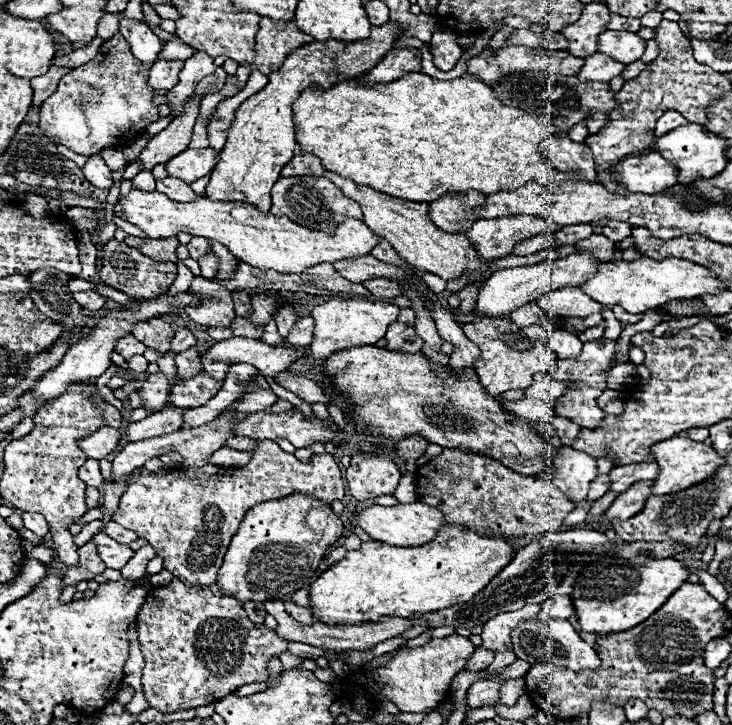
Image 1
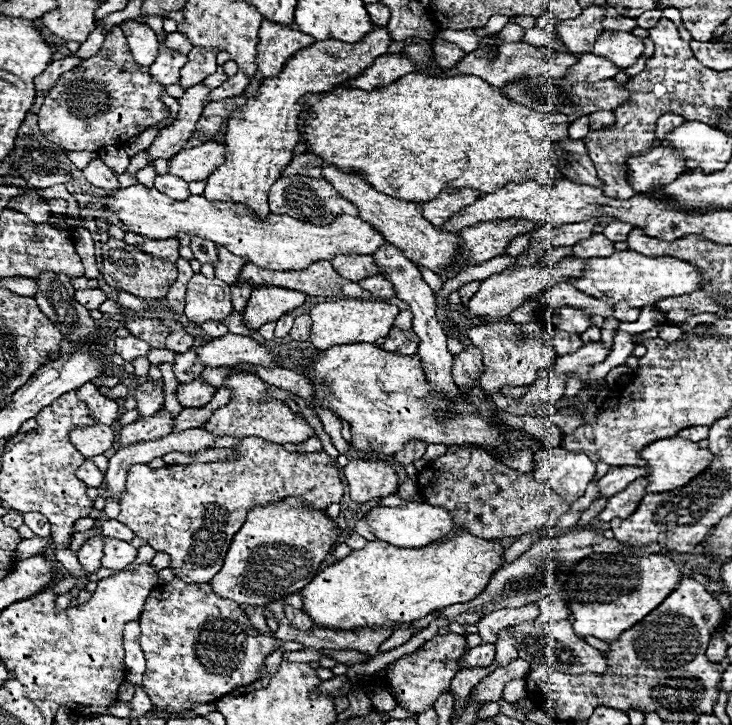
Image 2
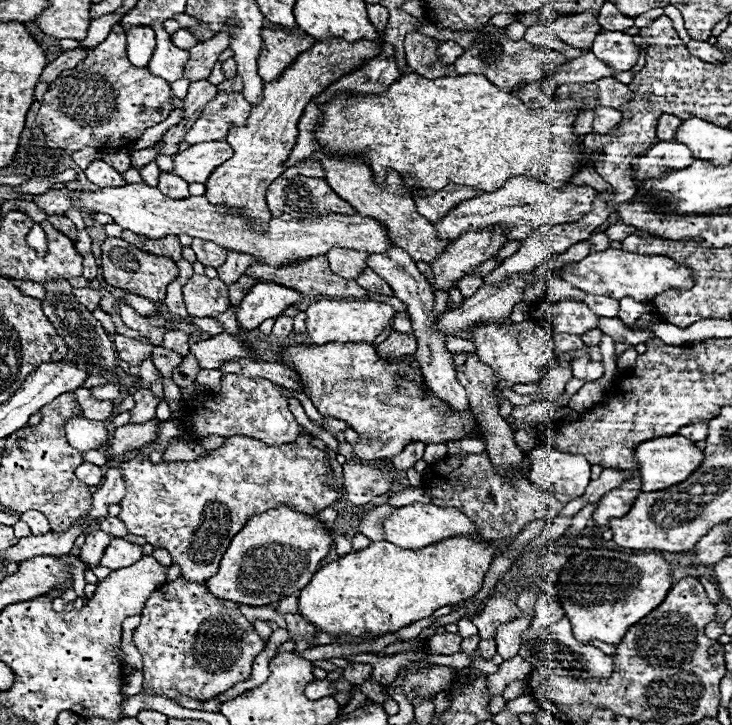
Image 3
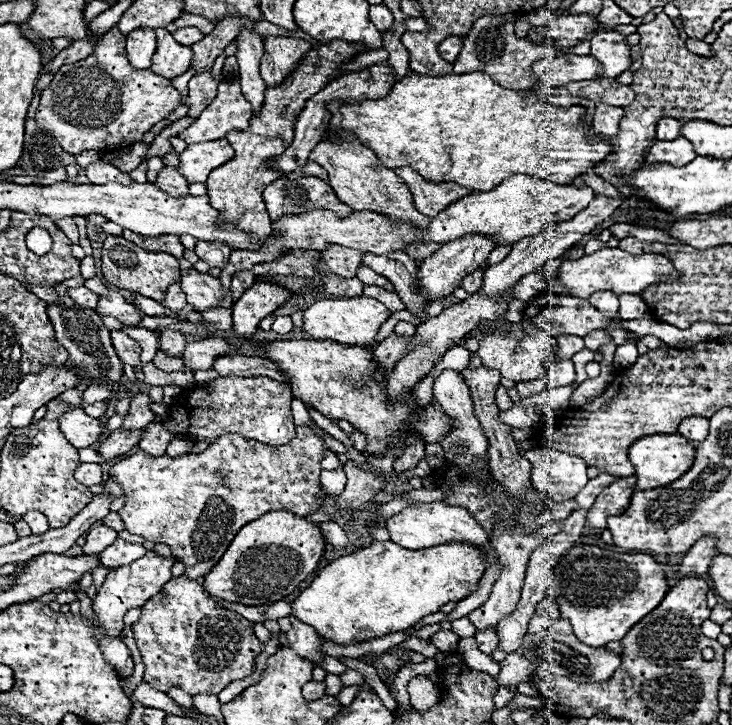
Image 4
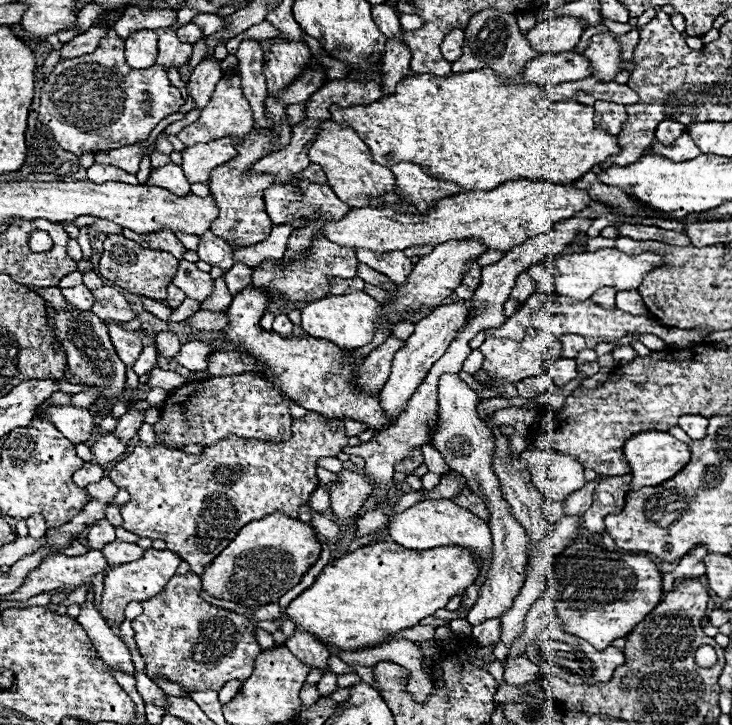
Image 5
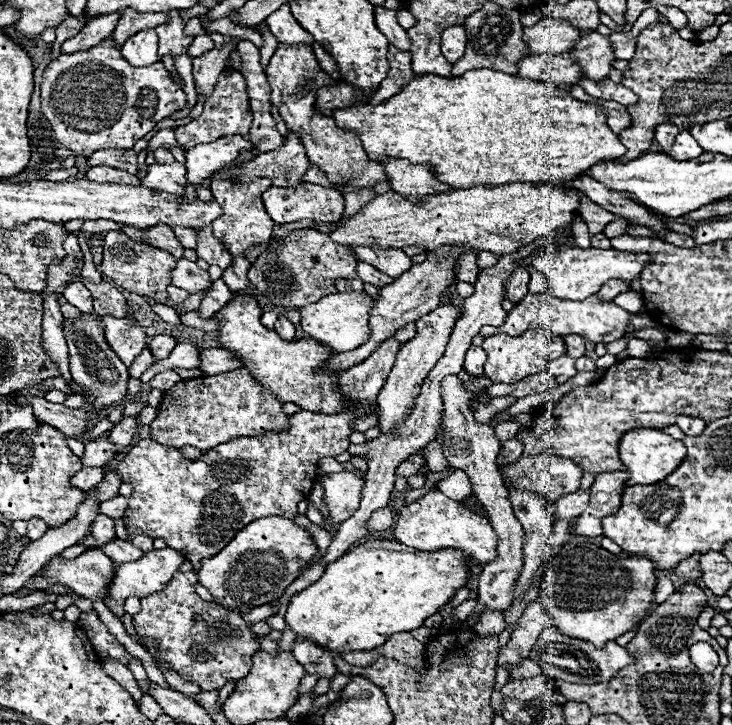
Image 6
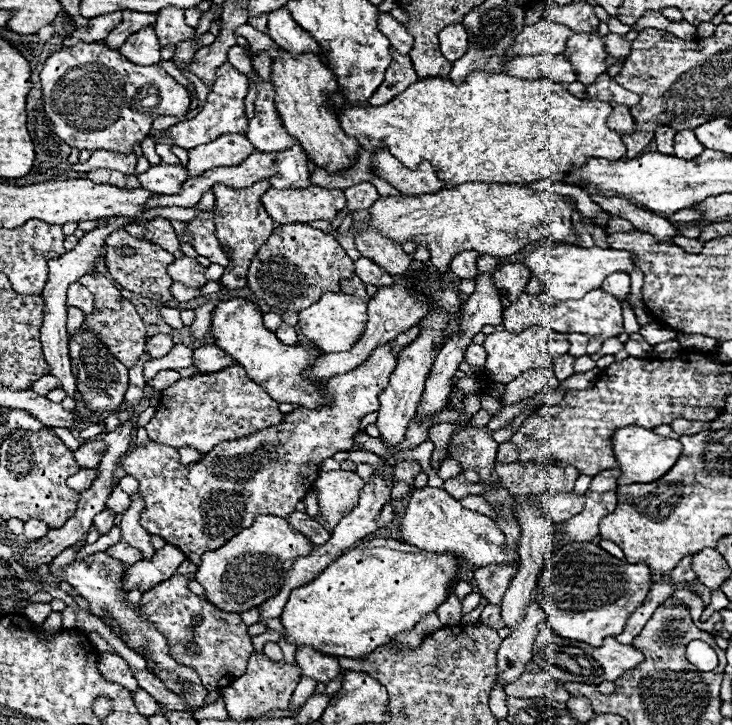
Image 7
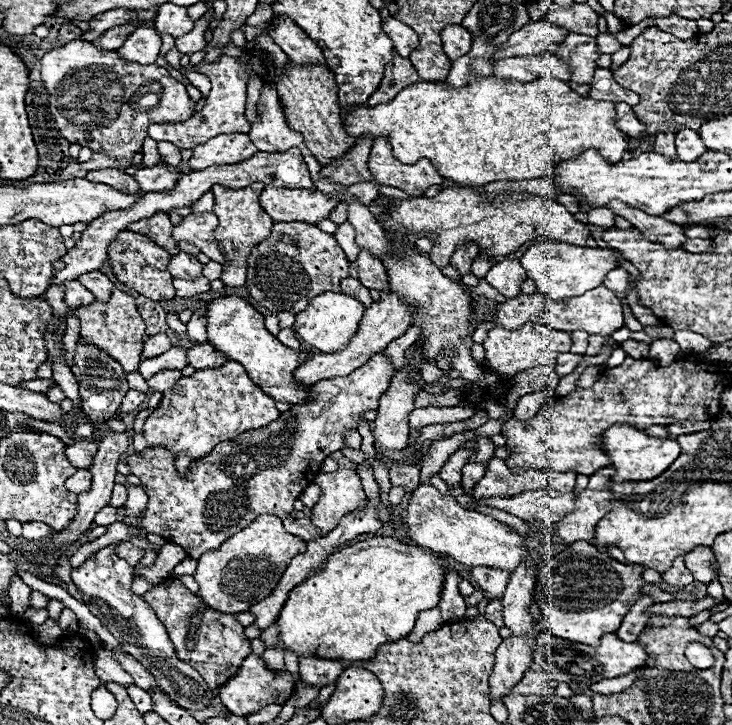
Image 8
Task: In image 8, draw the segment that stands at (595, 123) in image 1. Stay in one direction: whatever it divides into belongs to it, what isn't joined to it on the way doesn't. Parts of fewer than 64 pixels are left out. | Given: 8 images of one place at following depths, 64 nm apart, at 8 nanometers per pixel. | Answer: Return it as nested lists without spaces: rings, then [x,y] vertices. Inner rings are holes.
[[[616,104],[616,126],[632,138],[638,138],[646,132],[646,126],[634,116],[632,108],[626,104]]]

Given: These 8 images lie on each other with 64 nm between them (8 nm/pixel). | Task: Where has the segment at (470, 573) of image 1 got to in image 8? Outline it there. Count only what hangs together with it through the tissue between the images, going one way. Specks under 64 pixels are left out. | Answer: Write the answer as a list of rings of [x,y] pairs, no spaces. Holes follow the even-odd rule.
[[[368,538],[364,542],[356,542],[354,546],[342,548],[328,558],[320,572],[310,576],[310,580],[304,584],[292,588],[288,594],[288,600],[276,620],[280,628],[280,642],[298,656],[310,654],[330,660],[372,658],[380,644],[408,636],[420,612],[438,606],[448,570],[450,564],[442,556],[424,552],[418,546],[402,544],[394,538]]]

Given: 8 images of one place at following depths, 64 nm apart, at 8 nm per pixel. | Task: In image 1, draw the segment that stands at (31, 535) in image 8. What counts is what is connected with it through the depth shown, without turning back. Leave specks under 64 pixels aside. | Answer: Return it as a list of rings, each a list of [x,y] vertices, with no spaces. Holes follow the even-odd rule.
[[[20,512],[20,518],[24,522],[24,528],[32,530],[34,534],[38,534],[38,536],[46,536],[48,534],[48,524],[42,518],[42,514],[26,514],[26,512]]]

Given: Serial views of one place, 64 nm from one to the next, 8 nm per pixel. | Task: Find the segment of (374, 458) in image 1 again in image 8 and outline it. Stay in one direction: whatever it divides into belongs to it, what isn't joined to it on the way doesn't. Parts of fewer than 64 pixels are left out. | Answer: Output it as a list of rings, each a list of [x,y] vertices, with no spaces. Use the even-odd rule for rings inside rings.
[[[354,470],[320,472],[314,482],[320,486],[322,494],[312,510],[312,522],[322,530],[322,534],[334,530],[340,518],[350,510],[358,510],[366,498]]]

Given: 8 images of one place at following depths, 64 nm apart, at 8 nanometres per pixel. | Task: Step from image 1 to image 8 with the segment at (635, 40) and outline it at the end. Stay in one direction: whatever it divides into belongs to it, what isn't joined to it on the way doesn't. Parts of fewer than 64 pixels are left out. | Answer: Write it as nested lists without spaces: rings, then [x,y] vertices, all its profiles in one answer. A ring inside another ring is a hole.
[[[568,34],[566,40],[558,46],[556,52],[572,72],[572,80],[578,84],[590,84],[598,68],[596,60],[600,58],[596,38],[584,34]]]

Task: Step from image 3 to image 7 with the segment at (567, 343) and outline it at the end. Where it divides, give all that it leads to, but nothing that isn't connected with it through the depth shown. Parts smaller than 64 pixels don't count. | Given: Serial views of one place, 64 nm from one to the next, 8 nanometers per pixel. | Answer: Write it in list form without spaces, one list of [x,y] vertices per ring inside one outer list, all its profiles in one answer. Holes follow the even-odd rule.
[[[568,334],[568,340],[570,340],[570,350],[568,354],[574,356],[574,358],[580,358],[586,354],[586,344],[588,344],[588,338],[584,334]]]

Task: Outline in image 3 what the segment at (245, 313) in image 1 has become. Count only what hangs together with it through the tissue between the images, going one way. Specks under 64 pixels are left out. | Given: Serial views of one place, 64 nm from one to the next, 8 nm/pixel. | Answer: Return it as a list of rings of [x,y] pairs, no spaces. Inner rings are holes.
[[[240,276],[240,278],[230,286],[230,304],[232,304],[232,306],[238,306],[238,304],[244,300],[246,292],[248,292],[254,284],[256,284],[256,282],[254,282],[254,278]]]

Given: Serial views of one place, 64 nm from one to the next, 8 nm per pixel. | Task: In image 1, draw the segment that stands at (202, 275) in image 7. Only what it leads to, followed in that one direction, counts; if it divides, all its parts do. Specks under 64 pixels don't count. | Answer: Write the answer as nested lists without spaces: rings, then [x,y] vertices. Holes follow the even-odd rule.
[[[194,276],[190,290],[194,290],[194,294],[202,294],[202,304],[198,304],[196,308],[186,308],[186,314],[190,320],[208,326],[208,328],[230,328],[236,314],[234,314],[234,306],[232,306],[232,292],[226,290],[224,286],[218,286],[218,282],[202,278],[202,276]]]

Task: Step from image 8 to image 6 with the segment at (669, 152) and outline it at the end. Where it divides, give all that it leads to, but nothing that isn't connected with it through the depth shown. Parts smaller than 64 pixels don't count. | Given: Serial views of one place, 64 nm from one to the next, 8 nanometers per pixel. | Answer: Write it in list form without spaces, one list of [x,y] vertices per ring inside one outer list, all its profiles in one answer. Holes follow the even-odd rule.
[[[664,122],[664,124],[656,126],[656,140],[658,140],[658,144],[660,144],[664,150],[670,148],[670,142],[674,142],[674,138],[676,138],[678,134],[680,134],[680,128],[674,126],[674,124],[670,124],[670,122]]]

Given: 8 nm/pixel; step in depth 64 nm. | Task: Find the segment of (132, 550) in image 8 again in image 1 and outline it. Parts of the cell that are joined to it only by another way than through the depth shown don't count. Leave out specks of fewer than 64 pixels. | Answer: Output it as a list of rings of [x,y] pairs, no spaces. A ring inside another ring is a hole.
[[[104,532],[96,534],[94,538],[94,544],[98,548],[98,554],[100,558],[104,560],[106,568],[112,568],[112,570],[122,570],[126,566],[126,562],[134,556],[134,552],[128,548],[128,546],[122,546],[120,542],[114,542],[112,538],[108,538]]]

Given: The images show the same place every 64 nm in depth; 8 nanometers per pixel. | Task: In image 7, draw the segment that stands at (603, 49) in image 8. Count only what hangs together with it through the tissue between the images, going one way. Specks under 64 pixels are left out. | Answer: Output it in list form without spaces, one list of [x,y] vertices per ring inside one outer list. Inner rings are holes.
[[[612,32],[608,36],[604,36],[604,44],[606,44],[608,54],[614,56],[614,58],[626,58],[630,54],[630,50],[632,50],[630,40],[626,40],[620,34],[612,34]]]

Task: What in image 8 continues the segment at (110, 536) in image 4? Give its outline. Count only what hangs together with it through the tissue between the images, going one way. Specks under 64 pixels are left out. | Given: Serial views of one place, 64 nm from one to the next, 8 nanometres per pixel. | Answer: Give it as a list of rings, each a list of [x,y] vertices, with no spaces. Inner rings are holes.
[[[106,506],[106,508],[102,508],[102,510],[96,514],[94,524],[98,524],[98,526],[110,526],[112,522],[116,522],[116,518],[118,518],[118,508]]]

